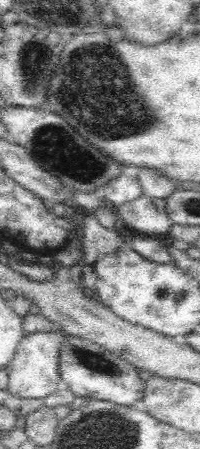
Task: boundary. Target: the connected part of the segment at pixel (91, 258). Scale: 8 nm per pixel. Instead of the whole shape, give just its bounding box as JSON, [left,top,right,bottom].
[80,211,123,266]

